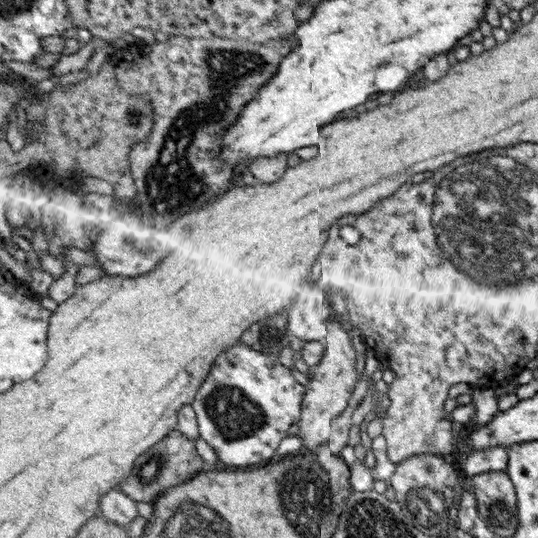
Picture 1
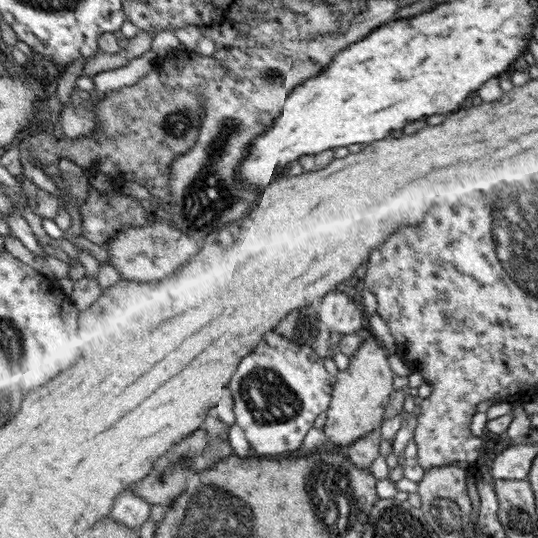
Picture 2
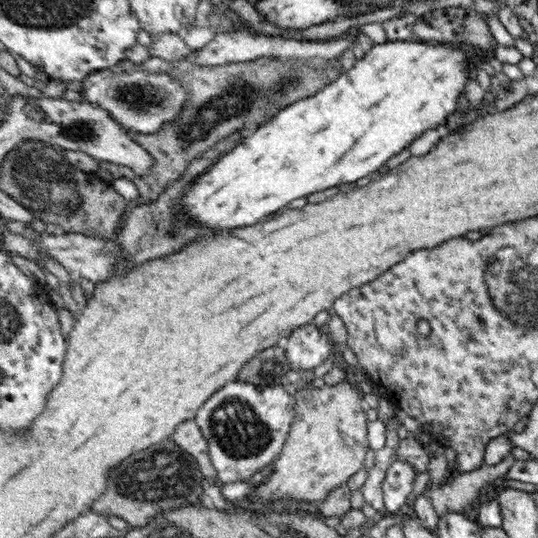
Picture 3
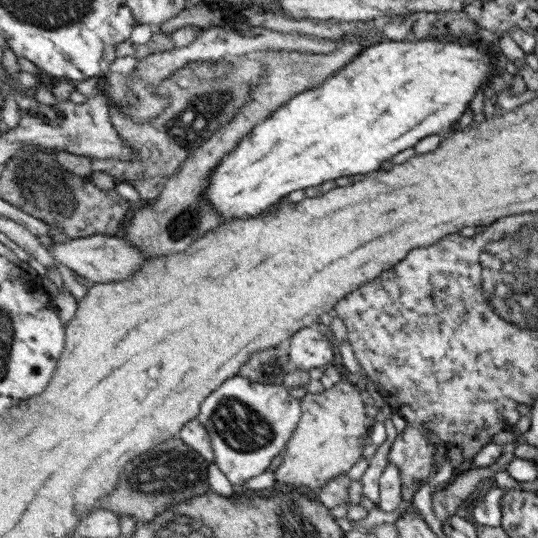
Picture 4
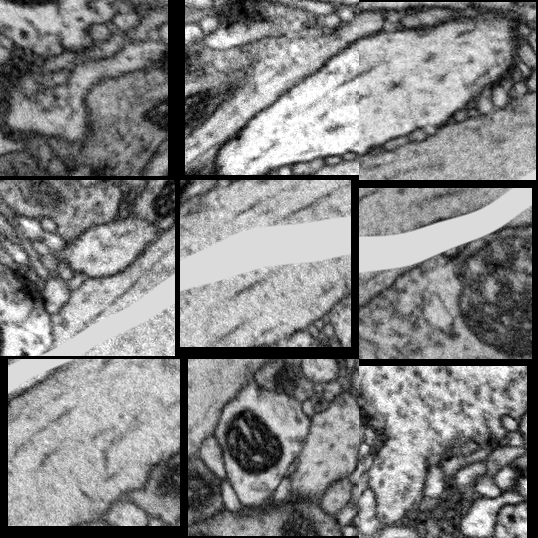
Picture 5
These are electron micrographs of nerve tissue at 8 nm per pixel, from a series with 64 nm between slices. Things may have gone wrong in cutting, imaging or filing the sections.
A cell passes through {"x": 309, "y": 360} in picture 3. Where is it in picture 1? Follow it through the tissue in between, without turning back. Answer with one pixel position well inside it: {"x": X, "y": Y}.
{"x": 309, "y": 322}

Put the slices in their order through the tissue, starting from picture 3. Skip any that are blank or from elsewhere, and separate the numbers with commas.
3, 4, 5, 2, 1

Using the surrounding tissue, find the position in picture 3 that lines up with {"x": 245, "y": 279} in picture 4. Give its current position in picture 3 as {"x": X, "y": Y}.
{"x": 246, "y": 279}

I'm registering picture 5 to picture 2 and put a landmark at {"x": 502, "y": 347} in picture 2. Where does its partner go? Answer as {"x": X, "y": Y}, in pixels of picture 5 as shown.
{"x": 452, "y": 396}

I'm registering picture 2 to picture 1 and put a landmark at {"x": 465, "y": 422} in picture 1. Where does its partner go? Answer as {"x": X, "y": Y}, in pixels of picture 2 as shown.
{"x": 493, "y": 431}

